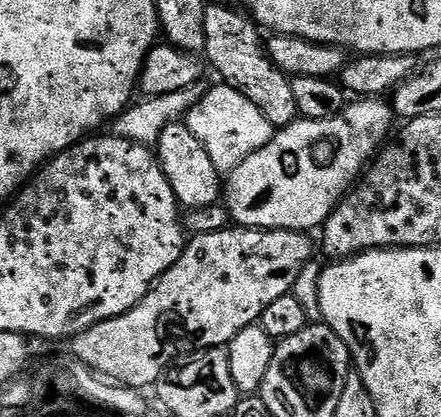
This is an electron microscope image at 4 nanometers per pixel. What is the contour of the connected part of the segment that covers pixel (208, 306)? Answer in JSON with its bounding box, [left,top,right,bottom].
[69,226,316,390]

